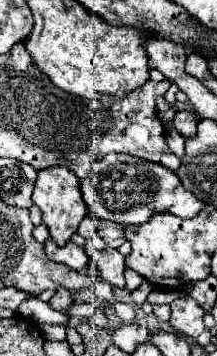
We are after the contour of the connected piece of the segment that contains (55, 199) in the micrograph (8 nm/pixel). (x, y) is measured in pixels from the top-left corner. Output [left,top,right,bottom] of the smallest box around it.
[32,167,88,247]

